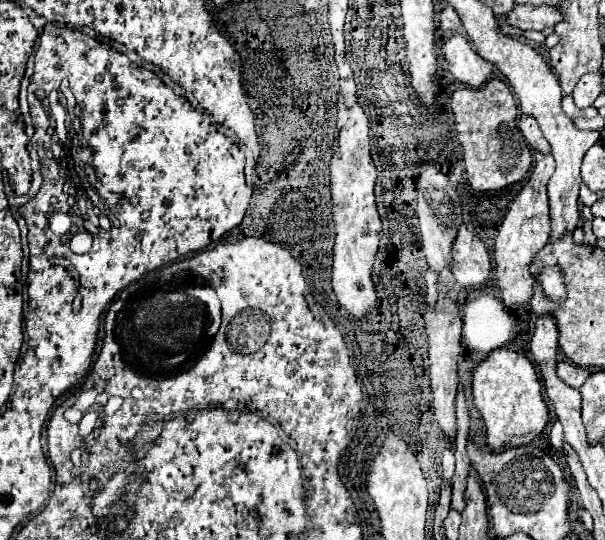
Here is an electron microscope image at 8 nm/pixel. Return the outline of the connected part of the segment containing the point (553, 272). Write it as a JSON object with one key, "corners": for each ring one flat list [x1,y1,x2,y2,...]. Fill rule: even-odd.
{"corners":[[546,267,540,273,540,283,552,301,560,301,564,297,564,277,558,267]]}

